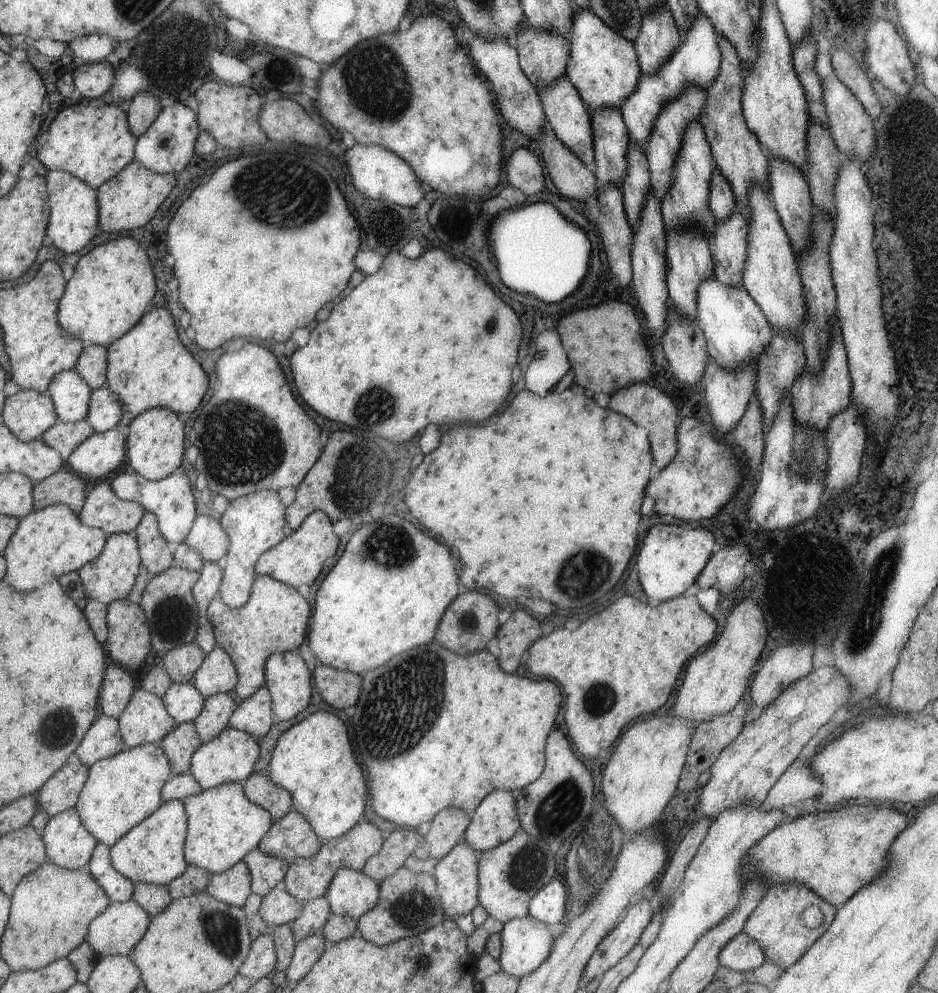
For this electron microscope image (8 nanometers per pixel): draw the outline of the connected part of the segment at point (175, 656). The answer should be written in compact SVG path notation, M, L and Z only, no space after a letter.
M188 643L165 653L161 664L171 683L190 683L204 659L196 644Z

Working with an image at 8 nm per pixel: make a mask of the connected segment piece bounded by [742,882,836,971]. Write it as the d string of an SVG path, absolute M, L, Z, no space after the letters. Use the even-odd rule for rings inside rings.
M779 882L779 884L770 885L767 888L757 907L745 920L742 932L745 932L749 938L759 944L761 951L765 954L766 961L775 964L779 970L783 971L791 964L795 964L803 956L803 952L806 952L807 948L812 946L813 942L823 935L823 932L829 928L835 914L836 908L825 902L825 900L821 900L809 888L805 888L801 884ZM809 904L817 906L821 910L821 914L823 914L823 922L815 930L807 928L799 918L801 910L805 906L809 906Z

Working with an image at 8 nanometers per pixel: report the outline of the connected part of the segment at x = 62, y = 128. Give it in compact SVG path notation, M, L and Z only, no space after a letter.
M77 102L59 111L47 130L47 140L37 152L39 162L48 172L67 172L95 190L134 160L136 139L129 130L126 109L115 104L85 107Z

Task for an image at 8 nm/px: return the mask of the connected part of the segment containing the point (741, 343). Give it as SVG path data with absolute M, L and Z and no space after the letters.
M713 276L697 282L694 320L703 332L708 356L725 370L735 370L747 360L757 362L769 346L769 340L773 338L773 332L765 316L749 298L743 286L725 286L717 282Z

